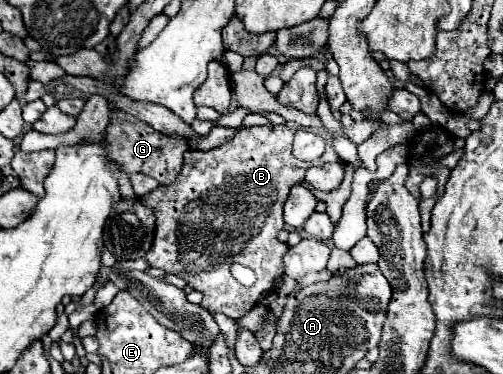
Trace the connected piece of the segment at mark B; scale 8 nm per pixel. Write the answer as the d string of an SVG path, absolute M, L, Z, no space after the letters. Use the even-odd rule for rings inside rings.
M296 123L276 125L276 127L248 127L242 129L228 143L210 151L186 151L184 165L178 179L168 187L158 187L140 201L150 207L156 215L156 233L150 251L144 255L150 267L158 267L164 273L182 277L194 291L204 295L202 309L210 313L224 313L226 317L240 319L246 315L260 297L268 295L276 287L276 279L284 275L282 257L288 251L286 243L276 239L278 231L284 227L282 207L288 191L304 179L310 163L298 161L292 155L292 139L298 131ZM242 263L254 269L258 281L252 287L240 285L232 273L230 265Z

